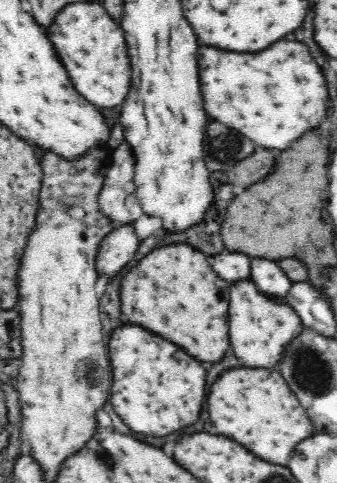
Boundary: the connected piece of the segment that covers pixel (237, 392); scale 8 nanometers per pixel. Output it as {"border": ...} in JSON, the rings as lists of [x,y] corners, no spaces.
{"border":[[[236,369],[236,371],[224,373],[214,383],[214,387],[208,395],[208,411],[210,411],[210,419],[212,419],[214,427],[222,435],[232,437],[240,445],[244,445],[250,453],[254,453],[258,459],[270,461],[272,465],[286,467],[288,461],[292,459],[294,451],[296,451],[296,445],[300,441],[304,441],[306,437],[314,435],[314,429],[312,429],[314,425],[306,417],[296,395],[288,389],[284,377],[278,375],[276,371],[268,371],[268,369]]]}

